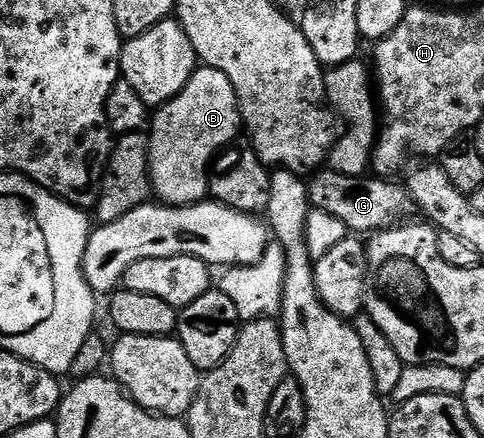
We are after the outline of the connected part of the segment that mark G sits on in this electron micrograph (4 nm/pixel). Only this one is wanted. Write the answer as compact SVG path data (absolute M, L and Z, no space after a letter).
M329 167L320 168L308 180L308 202L314 210L337 217L347 227L348 232L357 235L371 235L406 220L407 210L412 210L413 207L411 195L406 188L391 183L395 181L379 177L367 178L363 175L341 174Z

